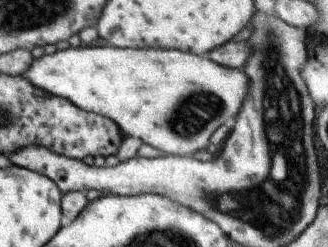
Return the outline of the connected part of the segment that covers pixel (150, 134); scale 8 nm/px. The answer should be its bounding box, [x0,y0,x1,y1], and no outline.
[20,46,249,156]

